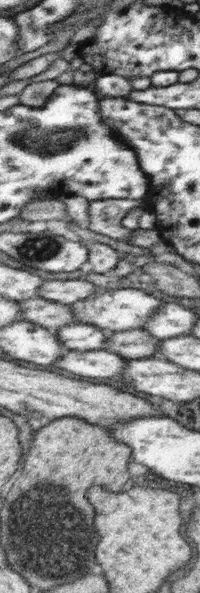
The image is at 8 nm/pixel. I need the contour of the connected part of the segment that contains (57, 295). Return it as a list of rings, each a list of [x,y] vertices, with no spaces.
[[[80,279],[48,280],[38,290],[40,297],[53,302],[72,305],[80,300],[88,299],[93,293],[105,292],[104,288],[97,287],[91,282]]]

